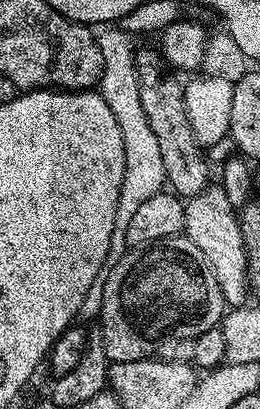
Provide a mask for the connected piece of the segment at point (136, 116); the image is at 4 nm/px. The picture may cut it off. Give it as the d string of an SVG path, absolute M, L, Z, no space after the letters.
M109 26L105 33L97 36L99 50L103 54L103 66L99 81L99 91L107 106L111 106L111 114L115 114L115 122L119 122L119 134L123 134L123 154L125 155L125 173L123 186L119 192L119 206L115 210L115 230L111 234L111 248L105 264L99 270L98 281L104 282L111 270L123 258L130 247L127 238L127 226L131 226L131 218L151 198L151 194L162 191L166 187L162 155L159 152L158 139L147 122L147 114L143 112L140 102L139 78L137 77L134 37L120 26Z

